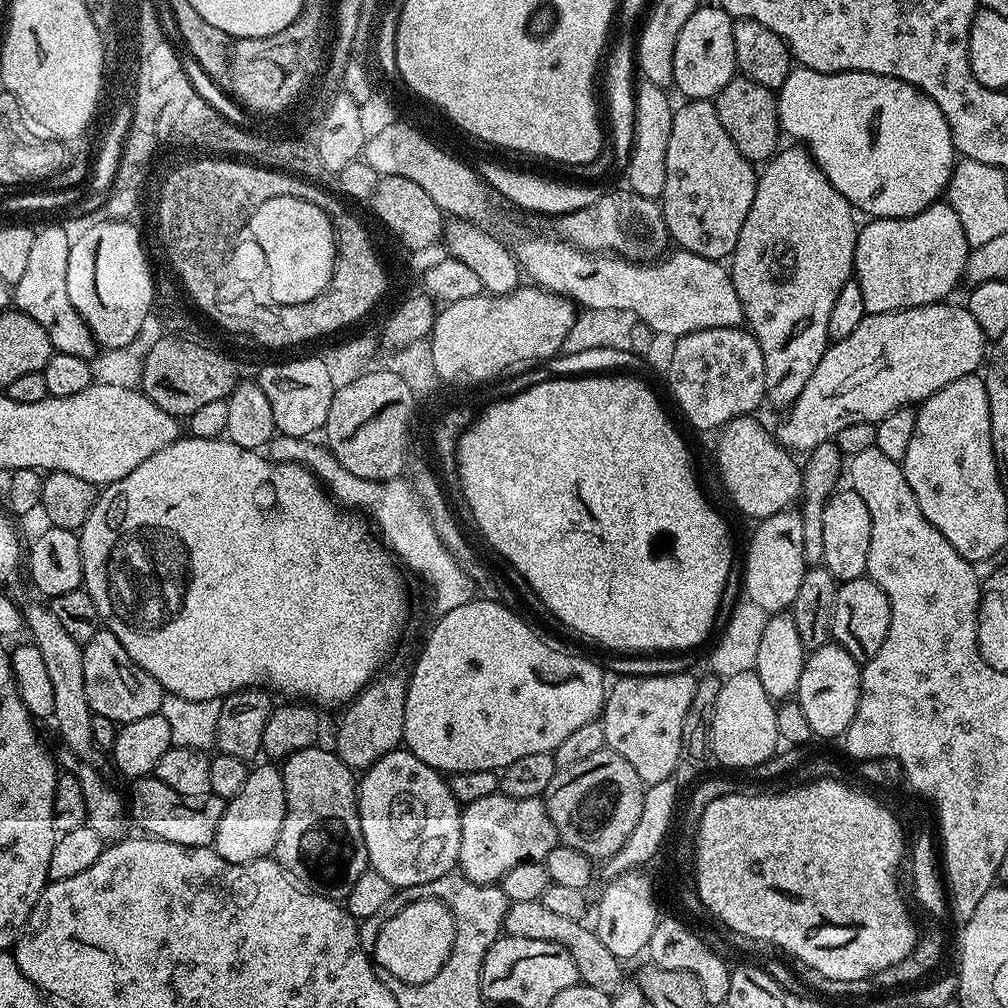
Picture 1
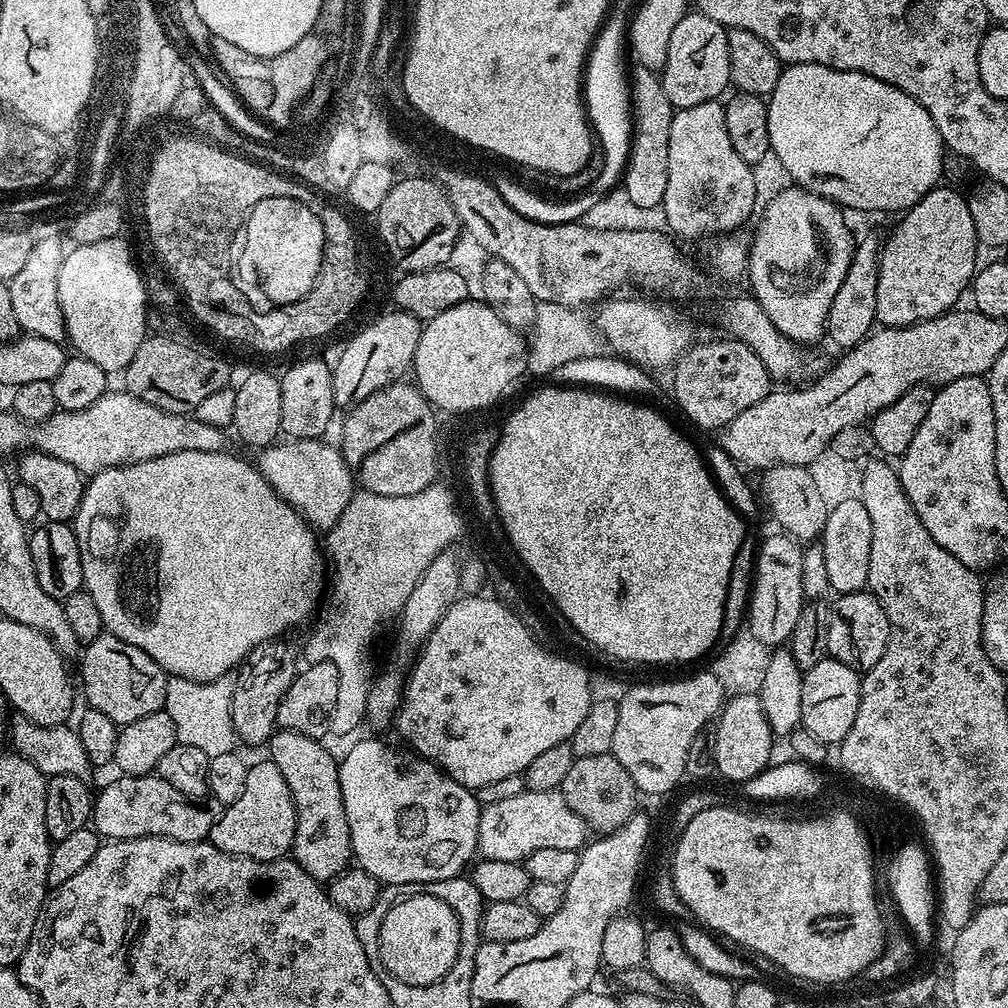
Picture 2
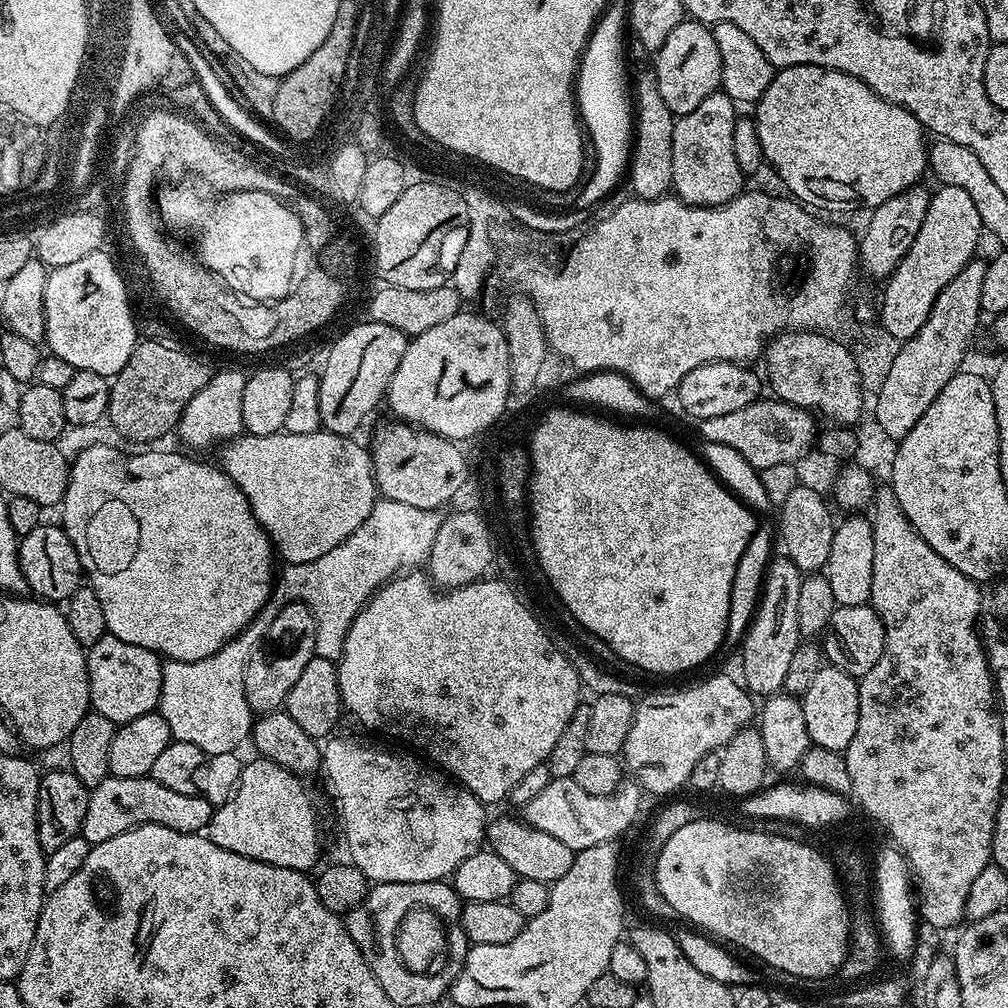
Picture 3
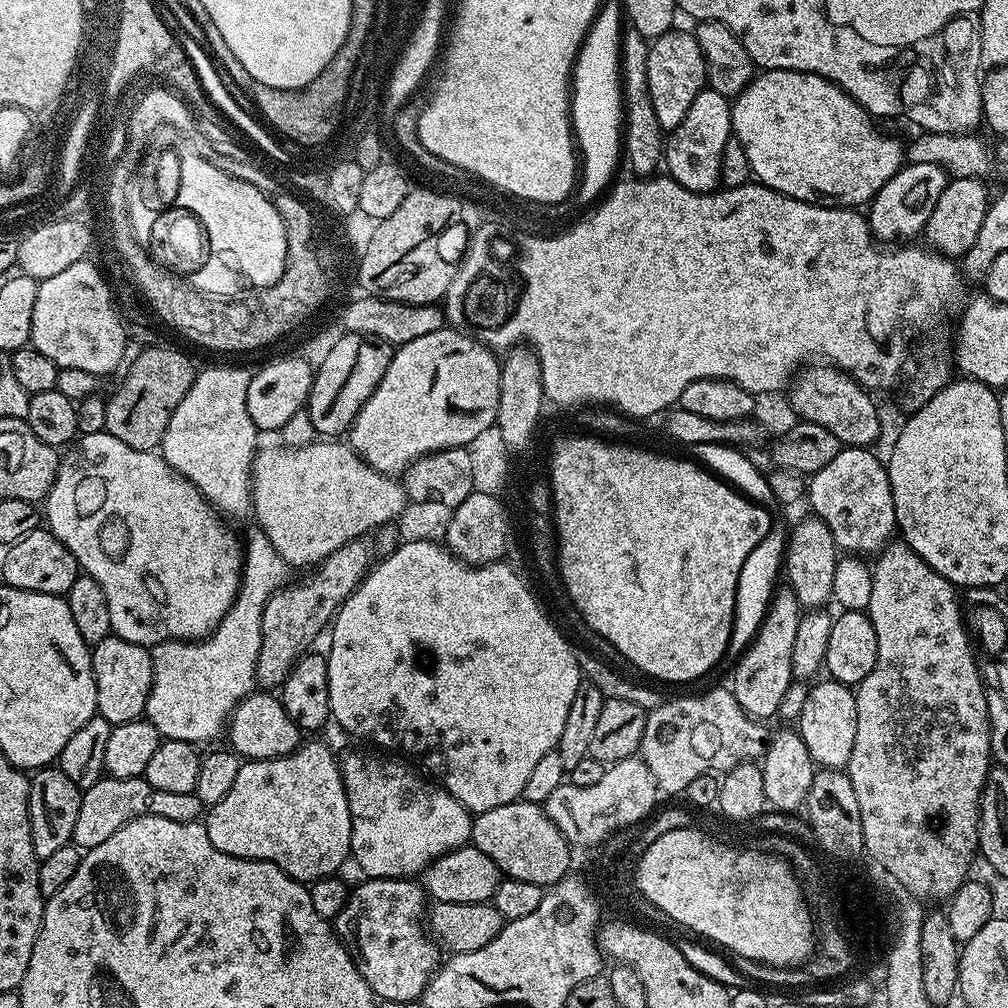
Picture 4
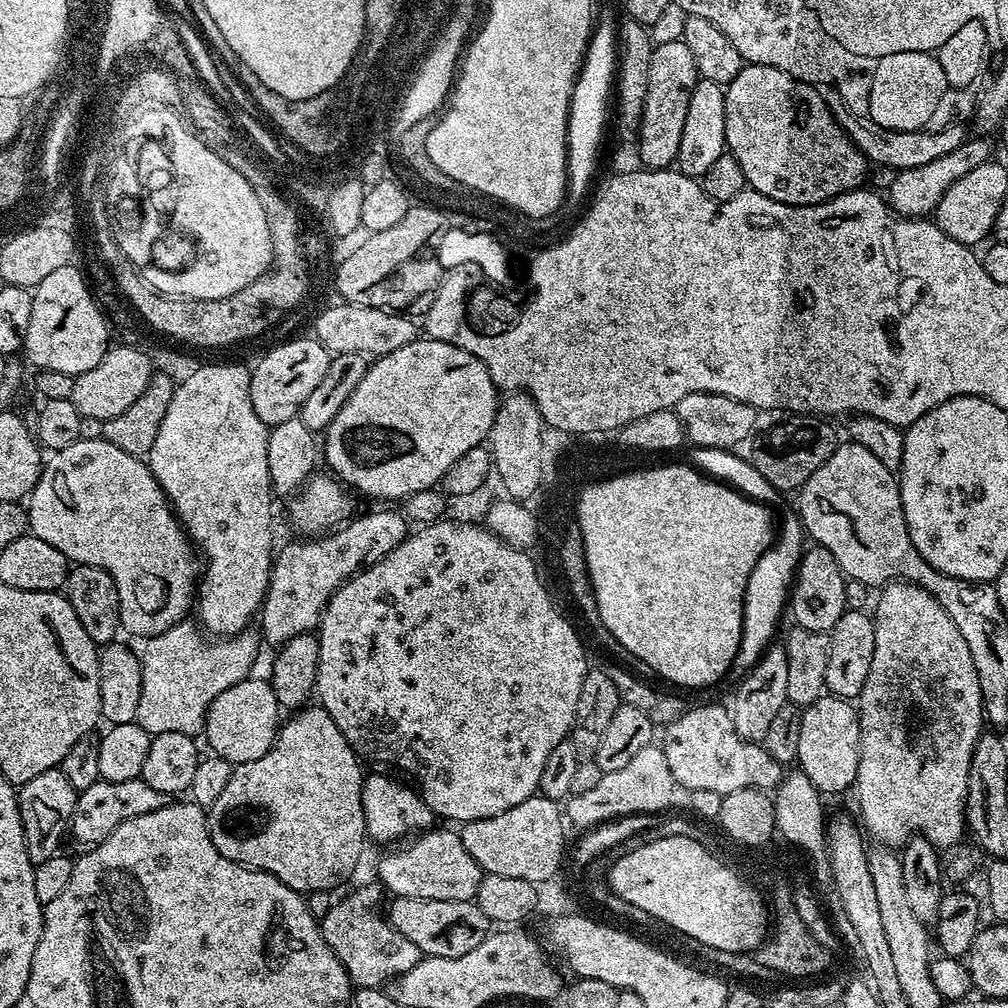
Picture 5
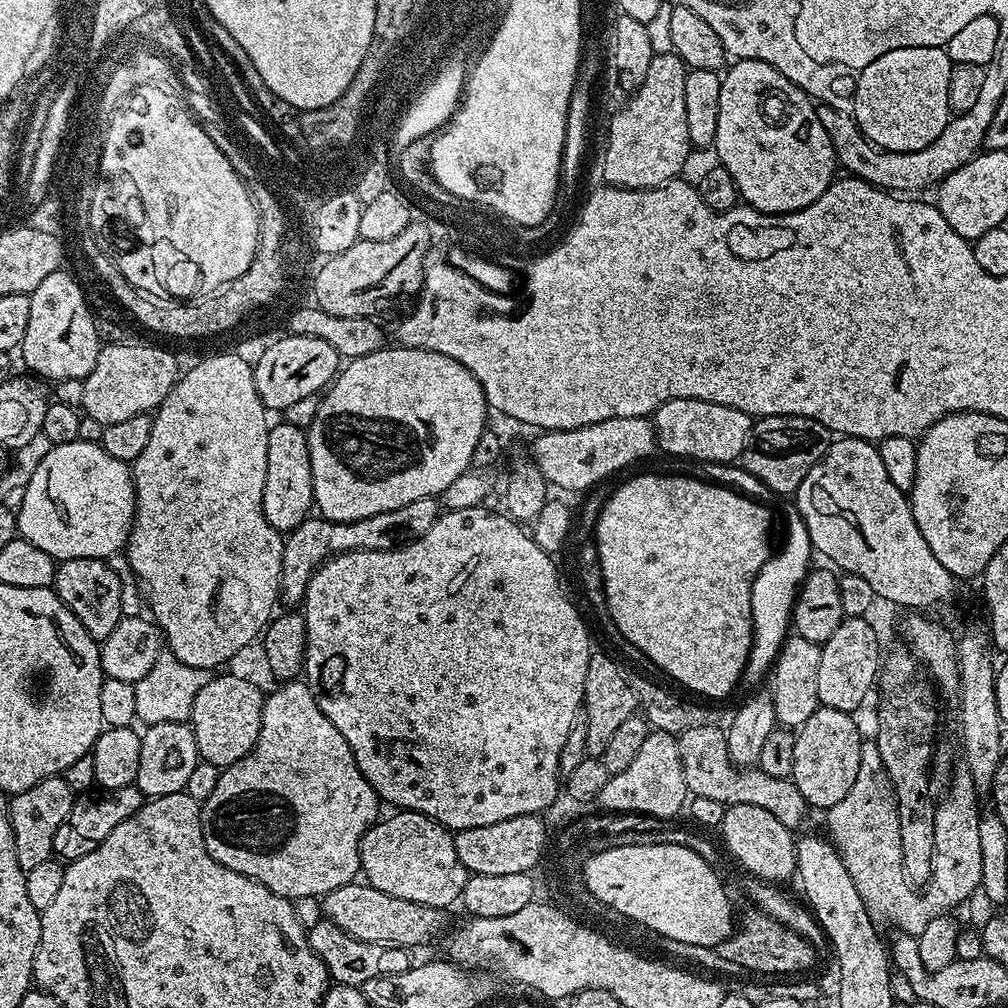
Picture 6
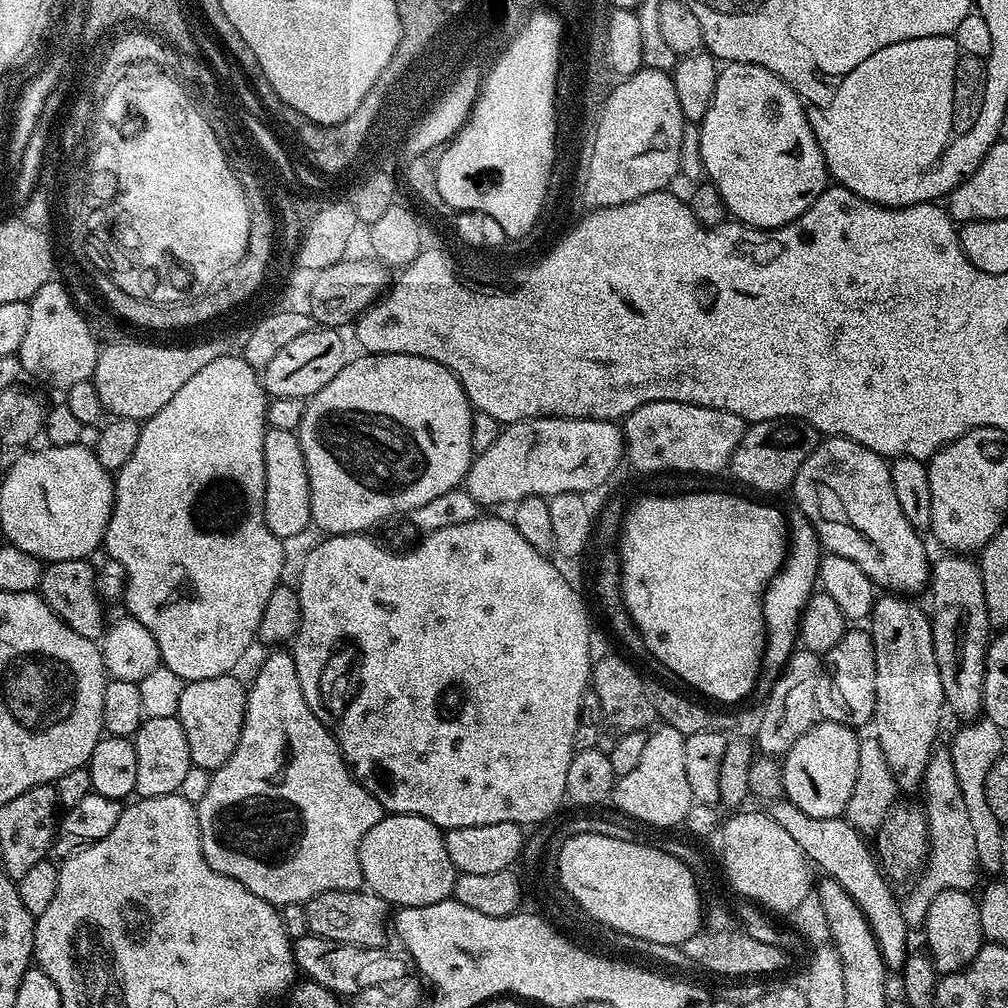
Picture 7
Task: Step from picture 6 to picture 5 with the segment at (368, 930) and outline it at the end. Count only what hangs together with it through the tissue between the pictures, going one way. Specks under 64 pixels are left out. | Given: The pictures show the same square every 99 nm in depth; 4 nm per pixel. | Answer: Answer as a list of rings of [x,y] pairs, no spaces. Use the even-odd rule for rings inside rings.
[[[395,897],[393,904],[386,908],[386,919],[402,938],[410,938],[414,946],[424,956],[438,958],[462,958],[462,954],[470,954],[474,946],[479,946],[493,931],[491,920],[478,910],[475,899],[470,900],[431,900],[430,898]]]

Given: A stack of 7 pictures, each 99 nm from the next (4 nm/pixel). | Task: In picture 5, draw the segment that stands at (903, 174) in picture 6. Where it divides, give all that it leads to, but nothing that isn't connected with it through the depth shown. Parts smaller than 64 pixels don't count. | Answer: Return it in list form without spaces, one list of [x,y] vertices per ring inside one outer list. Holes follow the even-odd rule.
[[[835,97],[832,102],[833,115],[844,132],[856,144],[856,148],[875,165],[884,164],[892,166],[894,170],[913,168],[932,162],[943,154],[952,153],[966,139],[966,133],[960,126],[946,126],[938,131],[934,128],[920,129],[918,131],[894,131],[884,126],[878,126],[868,117],[860,117],[856,110],[850,110],[847,100]]]

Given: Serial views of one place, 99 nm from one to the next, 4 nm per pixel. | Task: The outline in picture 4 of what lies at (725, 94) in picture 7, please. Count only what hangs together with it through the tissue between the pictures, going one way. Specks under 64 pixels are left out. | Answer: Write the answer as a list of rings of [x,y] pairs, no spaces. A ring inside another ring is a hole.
[[[761,71],[731,105],[732,135],[742,142],[753,177],[795,200],[842,208],[867,205],[906,160],[903,143],[879,132],[857,100],[813,72]]]

